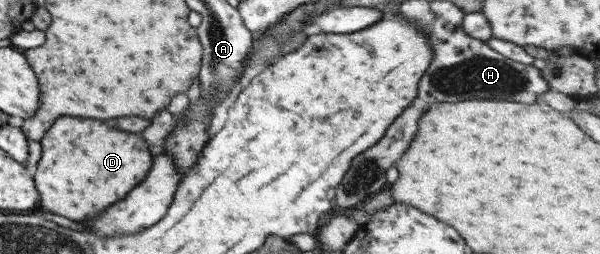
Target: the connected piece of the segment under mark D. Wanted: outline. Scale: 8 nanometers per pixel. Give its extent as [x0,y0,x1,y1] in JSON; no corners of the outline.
[33,117,154,220]

